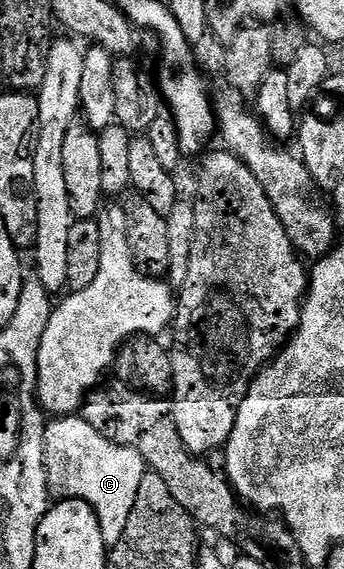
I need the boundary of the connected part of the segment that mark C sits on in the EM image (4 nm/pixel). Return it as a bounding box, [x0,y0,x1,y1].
[43,417,147,548]

